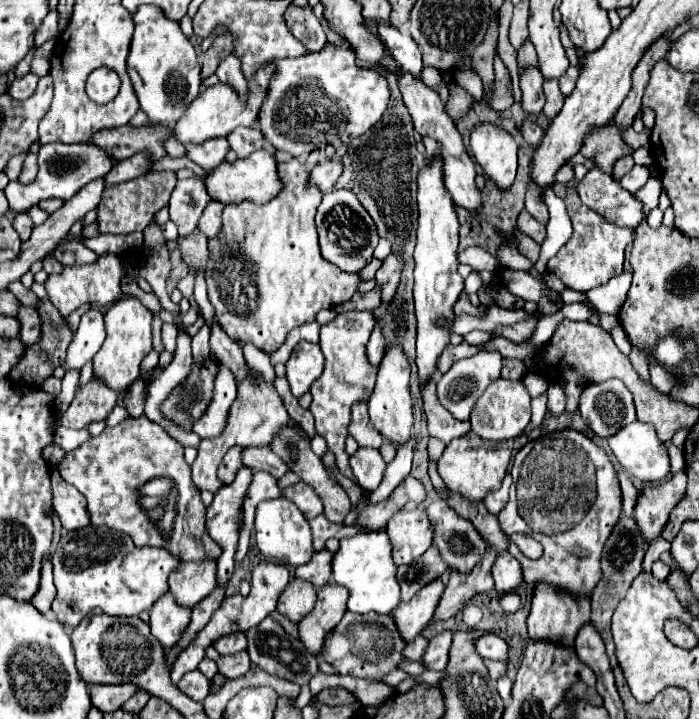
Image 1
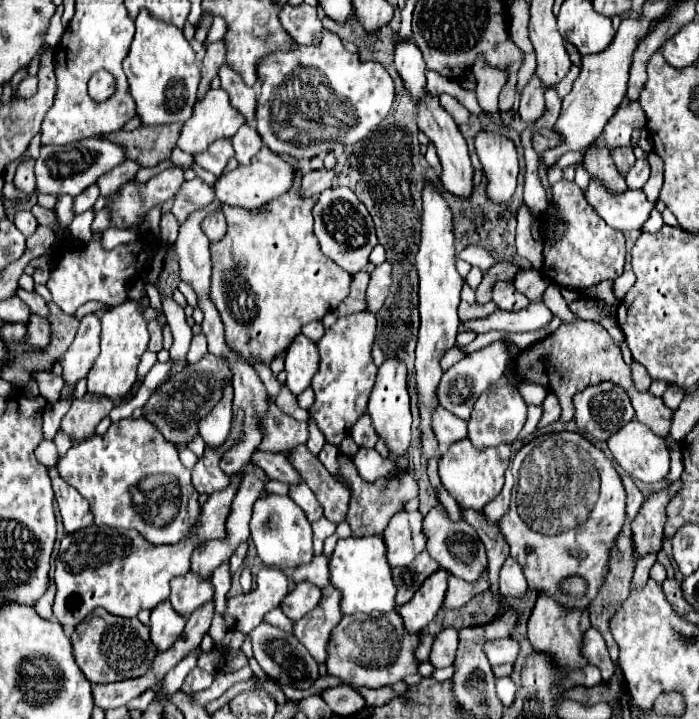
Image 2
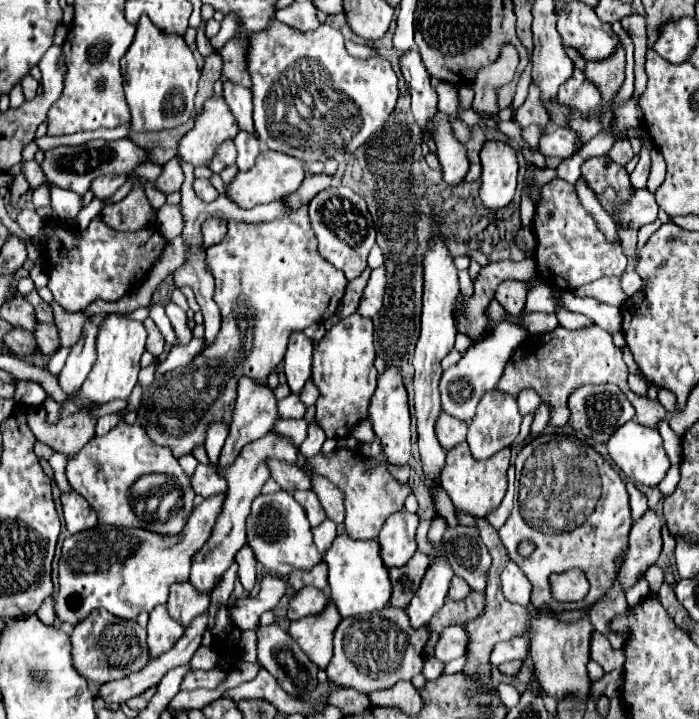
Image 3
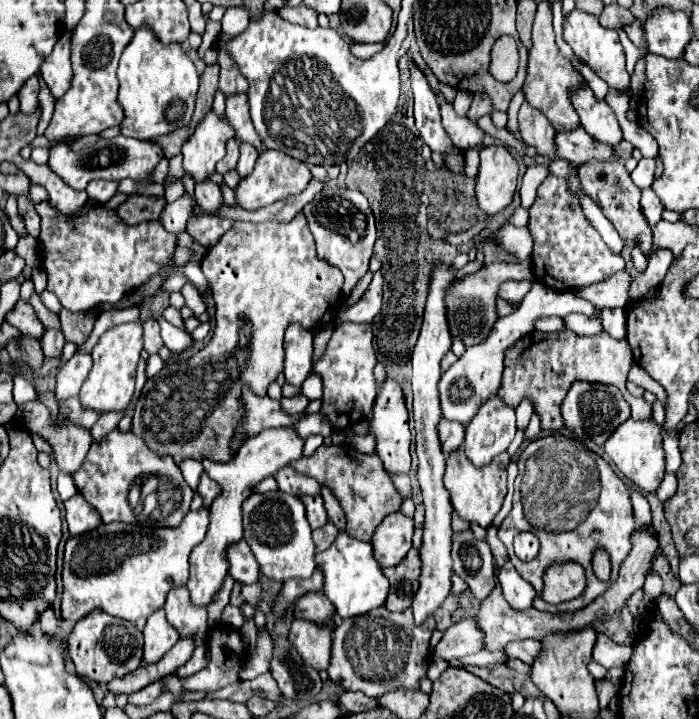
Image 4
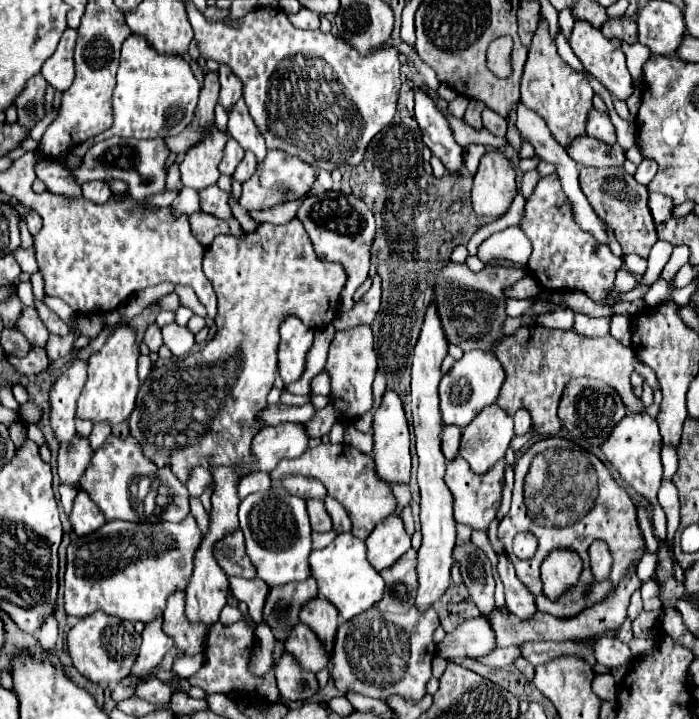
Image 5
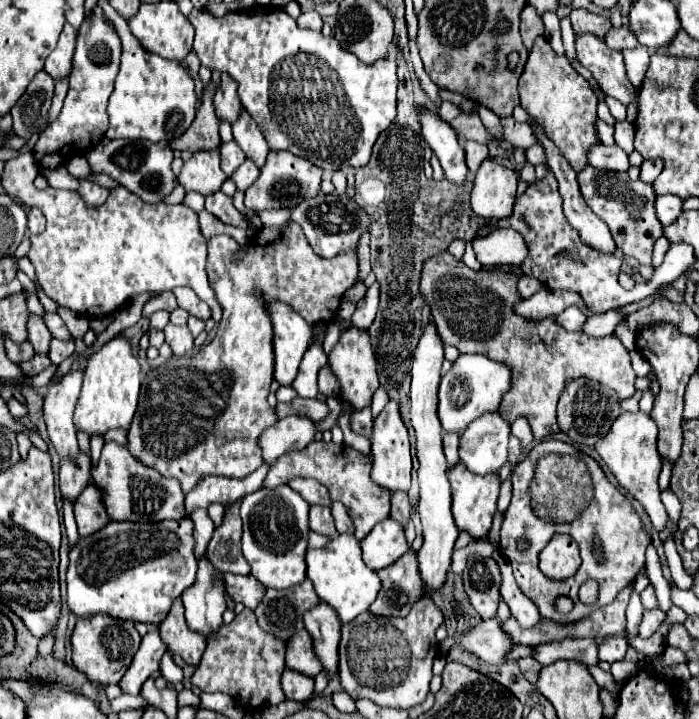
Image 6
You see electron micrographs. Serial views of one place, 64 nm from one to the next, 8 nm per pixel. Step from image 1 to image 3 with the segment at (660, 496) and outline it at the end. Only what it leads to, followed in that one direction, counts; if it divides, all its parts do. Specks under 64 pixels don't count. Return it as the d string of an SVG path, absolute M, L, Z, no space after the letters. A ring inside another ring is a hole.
M652 510L634 522L630 530L630 548L618 572L618 582L624 592L632 588L652 564L656 564L662 550L660 528L662 524Z

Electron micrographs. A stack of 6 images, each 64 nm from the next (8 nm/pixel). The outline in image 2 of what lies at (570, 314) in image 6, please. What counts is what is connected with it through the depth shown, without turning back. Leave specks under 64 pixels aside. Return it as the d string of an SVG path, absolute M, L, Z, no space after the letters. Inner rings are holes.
M530 304L518 312L504 312L498 310L496 314L480 320L462 322L466 330L474 332L488 332L488 330L502 330L502 332L534 332L542 330L552 322L554 314L544 304Z

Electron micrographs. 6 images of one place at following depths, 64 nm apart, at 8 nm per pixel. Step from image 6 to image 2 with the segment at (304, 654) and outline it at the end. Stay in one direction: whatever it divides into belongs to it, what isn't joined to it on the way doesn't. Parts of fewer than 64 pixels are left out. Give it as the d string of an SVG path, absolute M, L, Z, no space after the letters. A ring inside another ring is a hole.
M332 590L322 596L320 606L316 610L308 612L302 620L294 624L296 638L306 646L306 650L318 664L326 662L330 632L340 620L342 620L340 592Z

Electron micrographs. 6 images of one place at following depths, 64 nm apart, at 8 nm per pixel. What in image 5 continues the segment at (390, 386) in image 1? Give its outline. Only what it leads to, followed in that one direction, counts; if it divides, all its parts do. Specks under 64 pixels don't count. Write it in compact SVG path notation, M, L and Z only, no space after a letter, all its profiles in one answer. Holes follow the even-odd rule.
M386 392L382 406L374 414L374 462L376 462L376 474L388 482L394 484L410 484L410 434L406 416L402 410L402 402L394 392Z

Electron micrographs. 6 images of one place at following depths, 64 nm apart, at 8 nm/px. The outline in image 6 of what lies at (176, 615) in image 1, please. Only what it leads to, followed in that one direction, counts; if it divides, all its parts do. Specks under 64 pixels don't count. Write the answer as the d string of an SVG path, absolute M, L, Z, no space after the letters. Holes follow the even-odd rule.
M150 630L140 644L140 650L136 652L132 664L128 666L124 678L118 682L118 686L122 688L124 694L132 694L138 696L142 690L142 684L152 676L152 672L158 670L160 658L166 652L164 642L160 640L158 630Z

